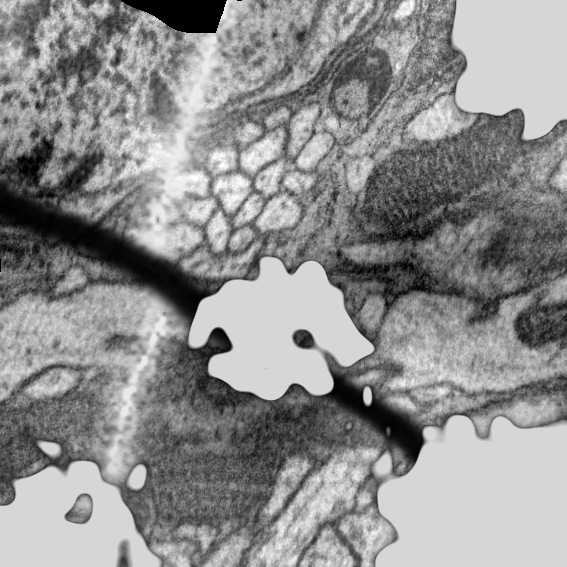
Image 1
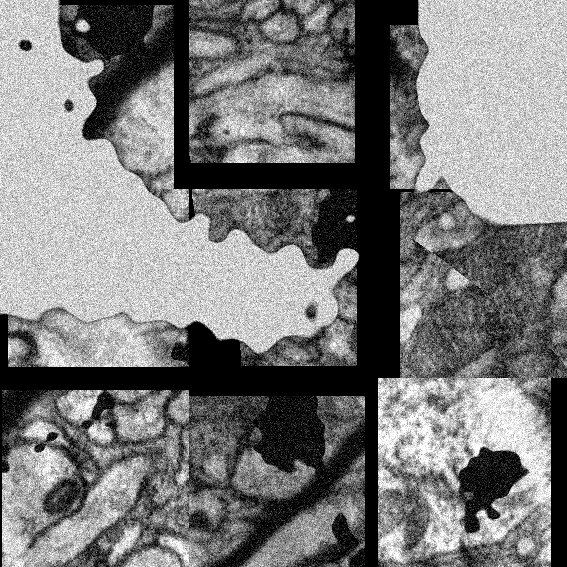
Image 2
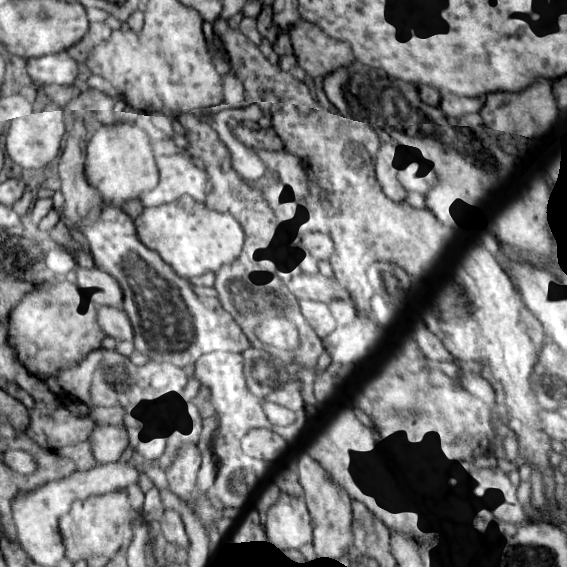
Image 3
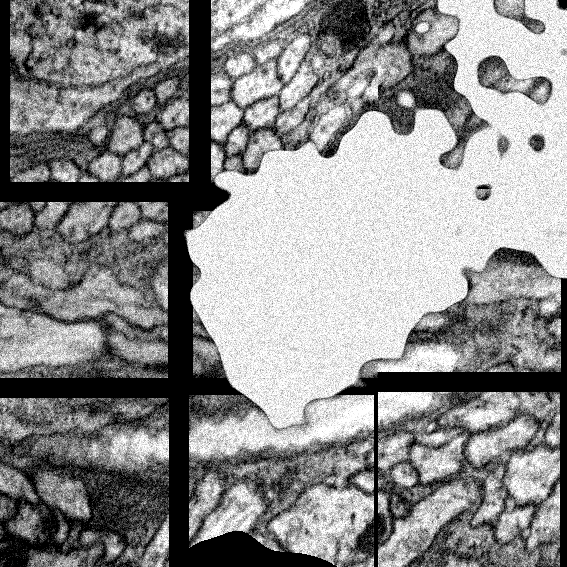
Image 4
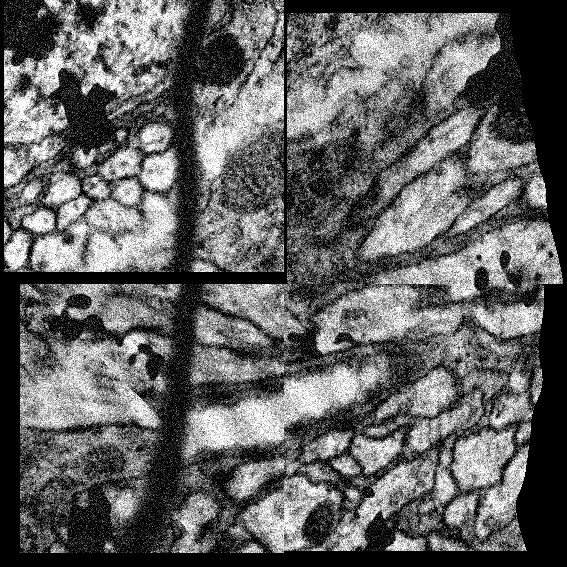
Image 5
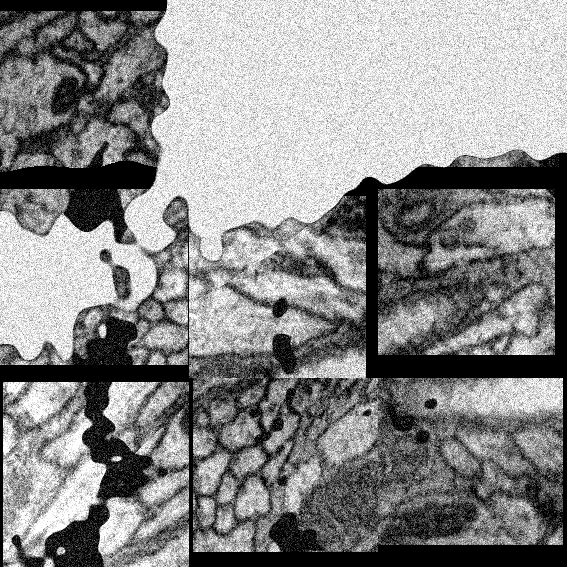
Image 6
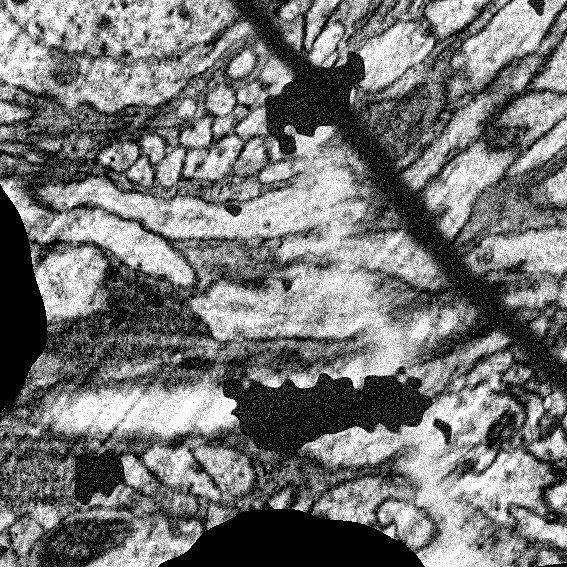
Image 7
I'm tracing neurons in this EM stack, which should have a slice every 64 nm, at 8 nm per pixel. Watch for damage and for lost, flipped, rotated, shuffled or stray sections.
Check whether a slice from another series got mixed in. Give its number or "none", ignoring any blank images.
3

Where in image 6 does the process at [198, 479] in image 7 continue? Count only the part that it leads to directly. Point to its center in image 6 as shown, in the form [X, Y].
[494, 446]

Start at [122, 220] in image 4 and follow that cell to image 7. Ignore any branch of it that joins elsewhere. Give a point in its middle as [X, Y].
[254, 159]

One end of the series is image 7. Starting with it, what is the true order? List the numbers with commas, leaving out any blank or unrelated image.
7, 6, 5, 4, 2, 1

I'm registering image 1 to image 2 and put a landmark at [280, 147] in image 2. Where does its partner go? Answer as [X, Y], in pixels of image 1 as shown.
[79, 367]

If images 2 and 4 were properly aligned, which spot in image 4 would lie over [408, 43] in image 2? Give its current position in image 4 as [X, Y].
[156, 6]

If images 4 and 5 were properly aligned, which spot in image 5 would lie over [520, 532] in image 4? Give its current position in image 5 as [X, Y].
[471, 515]

